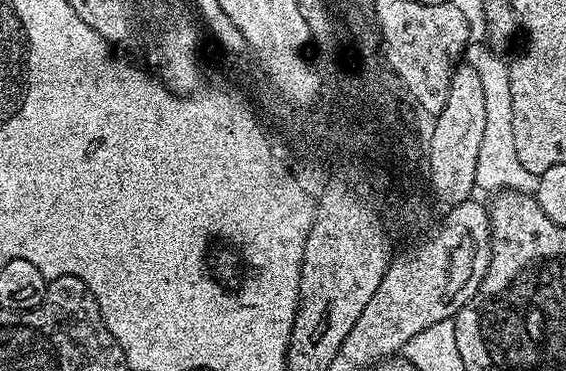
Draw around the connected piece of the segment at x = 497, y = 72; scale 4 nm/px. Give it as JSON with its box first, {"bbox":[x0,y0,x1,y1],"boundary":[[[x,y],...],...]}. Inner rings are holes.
{"bbox":[464,42,538,190],"boundary":[[[471,42],[465,48],[464,63],[470,64],[479,74],[483,85],[485,104],[485,132],[479,145],[479,162],[475,166],[477,188],[492,190],[533,190],[537,187],[538,173],[526,170],[523,162],[515,155],[515,137],[511,131],[511,78],[506,57],[494,50],[488,43]]]}

